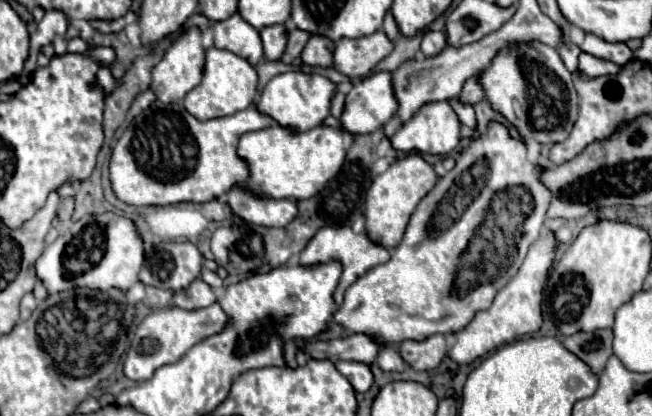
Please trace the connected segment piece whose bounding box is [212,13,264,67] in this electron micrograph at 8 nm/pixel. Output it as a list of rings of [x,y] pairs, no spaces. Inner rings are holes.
[[[238,13],[228,17],[226,21],[214,23],[212,29],[214,29],[216,47],[236,53],[238,57],[246,59],[252,67],[256,67],[264,59],[258,31],[248,21],[244,21]]]

